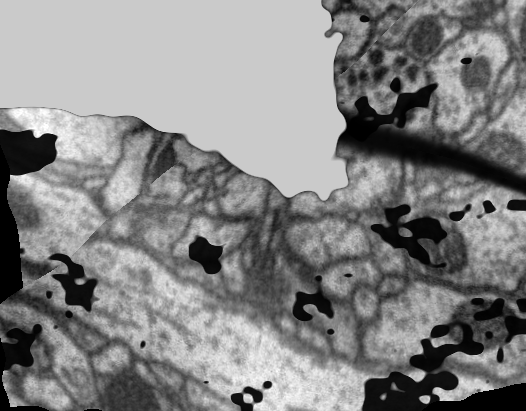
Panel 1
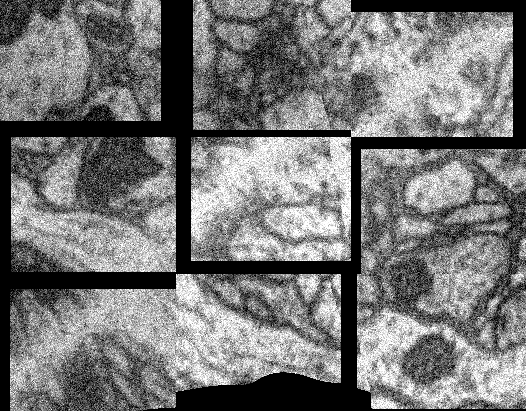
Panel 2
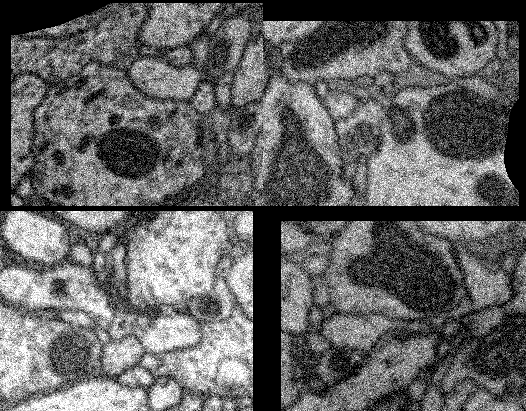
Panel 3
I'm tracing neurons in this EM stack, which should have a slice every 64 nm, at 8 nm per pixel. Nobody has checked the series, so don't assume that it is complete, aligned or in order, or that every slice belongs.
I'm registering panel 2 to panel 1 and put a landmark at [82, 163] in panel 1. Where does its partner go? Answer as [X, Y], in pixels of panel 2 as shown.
[24, 148]

